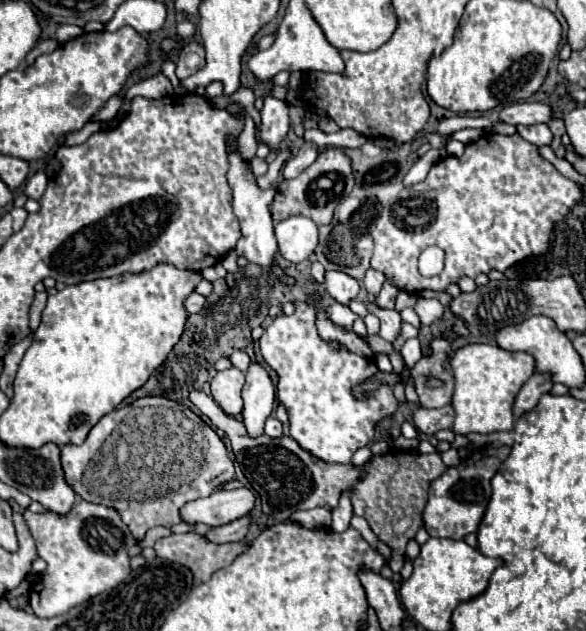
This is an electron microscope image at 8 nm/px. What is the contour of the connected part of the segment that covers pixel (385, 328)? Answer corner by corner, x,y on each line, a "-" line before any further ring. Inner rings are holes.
369,303
367,309
369,309
369,313
377,315
381,319
379,335
385,341
393,343
399,337
399,333
401,333
401,317
399,317
399,313
395,309
377,309
375,303

